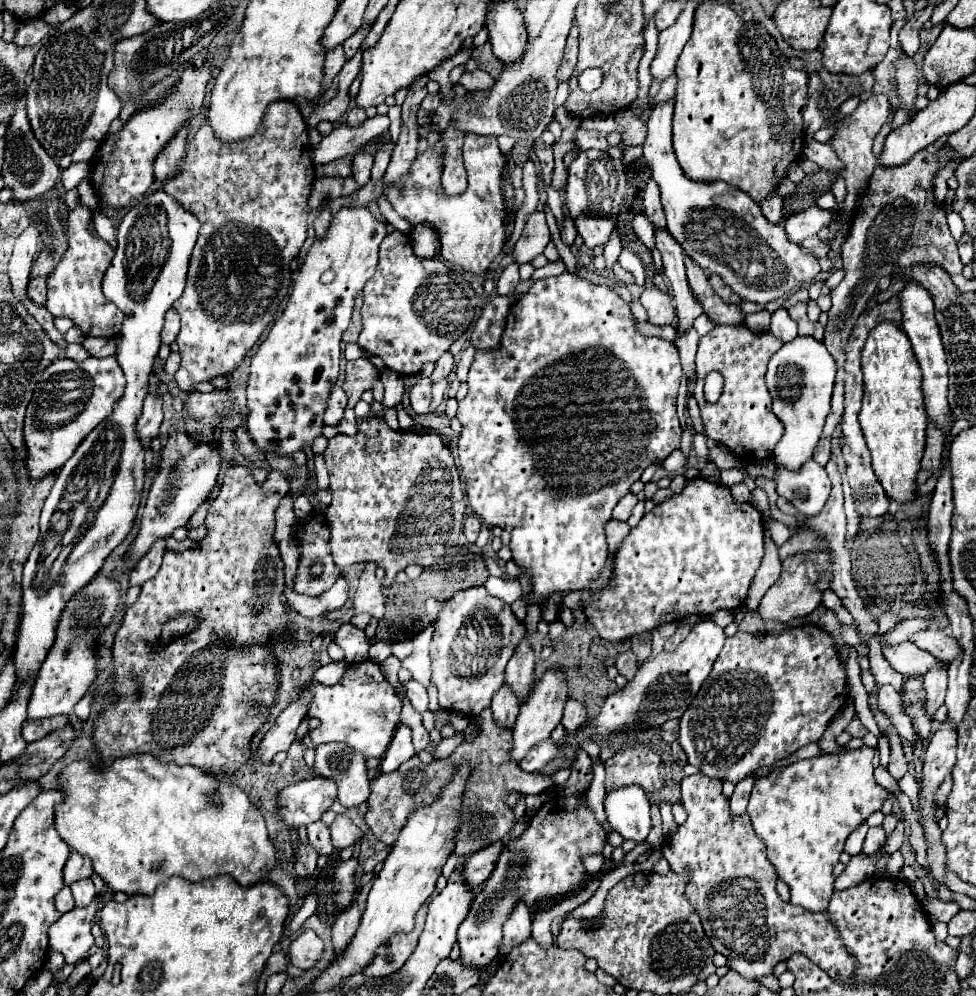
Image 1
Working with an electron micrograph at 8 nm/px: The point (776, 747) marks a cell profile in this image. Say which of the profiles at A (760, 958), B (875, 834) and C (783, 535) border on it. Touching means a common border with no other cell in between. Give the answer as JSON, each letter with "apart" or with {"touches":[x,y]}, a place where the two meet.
{"A":{"touches":[709,775]},"B":"apart","C":"apart"}

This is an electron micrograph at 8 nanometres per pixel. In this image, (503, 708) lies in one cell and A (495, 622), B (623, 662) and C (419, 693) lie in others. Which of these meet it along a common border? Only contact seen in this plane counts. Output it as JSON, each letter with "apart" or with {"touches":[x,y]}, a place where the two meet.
{"A":{"touches":[493,695]},"B":"apart","C":"apart"}

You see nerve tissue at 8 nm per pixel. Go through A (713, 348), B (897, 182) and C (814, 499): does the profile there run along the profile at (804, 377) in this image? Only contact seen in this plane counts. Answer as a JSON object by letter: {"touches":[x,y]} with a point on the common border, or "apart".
{"A":{"touches":[771,402]},"B":{"touches":[831,394]},"C":{"touches":[793,471]}}

